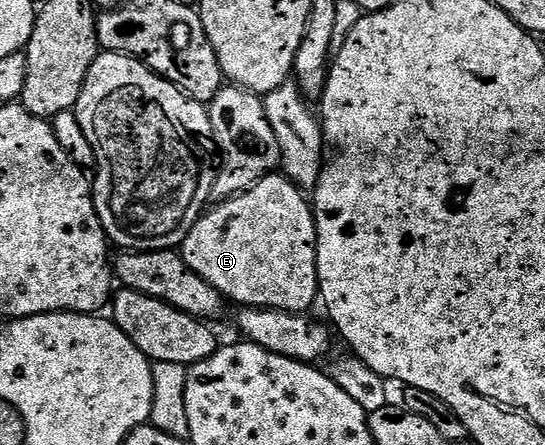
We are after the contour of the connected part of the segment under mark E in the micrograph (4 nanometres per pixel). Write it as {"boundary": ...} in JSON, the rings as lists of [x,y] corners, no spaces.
{"boundary":[[[279,172],[202,214],[179,252],[187,266],[223,298],[245,308],[303,314],[321,290],[312,205],[304,191]]]}

